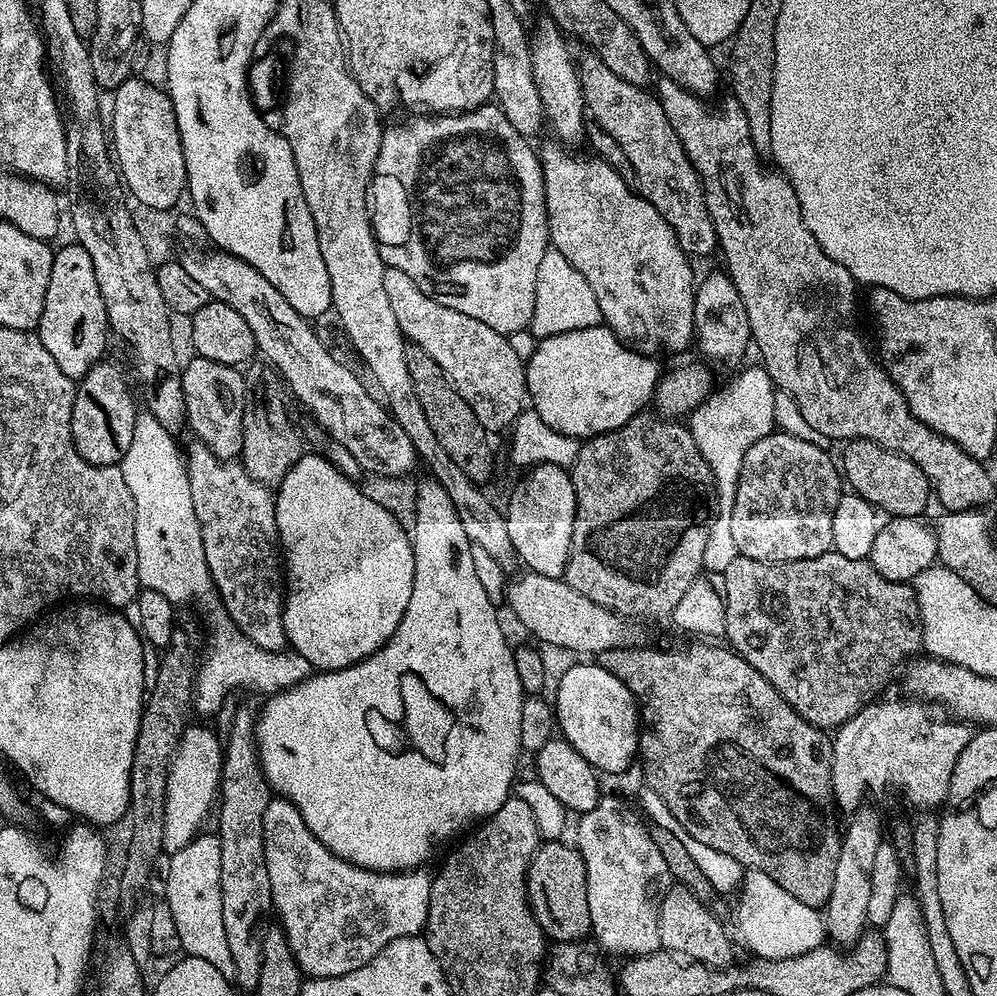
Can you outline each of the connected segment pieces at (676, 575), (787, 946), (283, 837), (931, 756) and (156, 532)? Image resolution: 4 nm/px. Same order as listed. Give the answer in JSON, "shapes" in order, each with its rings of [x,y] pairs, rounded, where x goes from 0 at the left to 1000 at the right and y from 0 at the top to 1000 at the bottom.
{"shapes":[[[[643,416],[637,418],[628,428],[624,428],[615,434],[606,434],[603,438],[587,441],[582,448],[582,455],[572,468],[574,483],[576,484],[576,500],[578,501],[578,515],[576,516],[576,536],[574,537],[574,551],[572,561],[565,576],[565,581],[580,596],[588,596],[592,604],[600,604],[600,608],[611,610],[621,618],[635,620],[639,618],[642,622],[662,622],[673,619],[676,608],[692,592],[696,583],[703,581],[707,573],[706,557],[708,556],[708,544],[712,540],[714,524],[718,516],[718,485],[716,476],[704,460],[704,452],[696,444],[696,436],[689,425],[679,424],[674,420],[663,420],[661,417]]],[[[646,789],[643,792],[641,810],[649,822],[664,829],[665,832],[672,833],[685,846],[689,856],[696,861],[697,868],[704,873],[705,878],[708,878],[708,883],[718,898],[736,895],[741,890],[742,883],[745,884],[738,922],[740,934],[757,961],[787,964],[790,961],[803,960],[827,947],[829,932],[826,931],[825,919],[821,913],[801,906],[794,898],[789,897],[784,890],[776,886],[770,878],[754,872],[747,873],[739,863],[732,861],[732,857],[724,857],[724,853],[712,853],[712,849],[704,849],[704,845],[700,845],[700,841],[692,838],[684,829],[684,825],[680,825],[680,821],[672,817],[668,805],[664,805],[664,801],[660,801],[660,797],[656,797],[654,791]]],[[[284,801],[270,803],[267,809],[267,817],[263,817],[263,849],[267,857],[267,878],[271,878],[271,898],[273,899],[275,920],[276,923],[277,920],[281,923],[278,924],[280,931],[285,933],[287,946],[306,981],[322,984],[323,982],[335,982],[343,978],[351,978],[351,974],[359,974],[359,970],[367,970],[367,966],[371,966],[371,962],[375,962],[375,958],[379,958],[391,946],[395,946],[395,942],[420,940],[424,937],[425,927],[431,914],[431,890],[433,889],[433,880],[428,874],[376,876],[339,861],[330,851],[323,849],[323,845],[319,845],[319,841],[315,841],[315,837],[311,837],[311,829],[307,829],[307,825],[303,825],[303,817],[300,813],[290,803]]],[[[884,702],[870,707],[857,721],[838,732],[835,798],[840,812],[858,816],[868,806],[867,798],[874,791],[896,791],[907,798],[915,811],[942,812],[950,804],[957,765],[961,765],[961,757],[975,744],[976,732],[962,722],[952,721],[948,712],[934,705],[906,702]]],[[[146,412],[137,413],[134,441],[130,443],[130,452],[126,452],[118,469],[122,472],[122,480],[126,480],[126,488],[130,488],[130,496],[134,496],[134,544],[138,552],[138,580],[141,591],[162,596],[162,600],[170,602],[174,608],[194,606],[201,613],[200,621],[207,636],[207,650],[197,672],[193,709],[198,716],[201,714],[205,719],[213,719],[224,709],[225,702],[236,691],[254,691],[257,695],[265,695],[264,697],[285,695],[314,678],[315,672],[298,655],[263,653],[263,649],[251,645],[251,641],[247,641],[247,637],[239,633],[239,629],[222,606],[217,597],[217,587],[214,586],[213,577],[207,568],[207,552],[203,552],[203,532],[195,516],[187,458],[183,450],[177,447],[177,441],[174,435],[166,432],[166,428],[162,428],[162,424],[158,424],[158,420],[154,420],[154,416]]]]}

